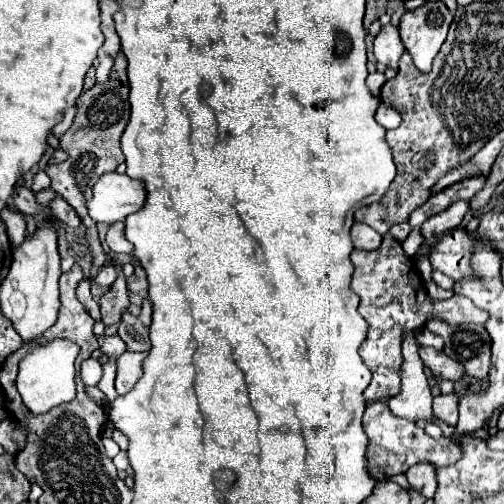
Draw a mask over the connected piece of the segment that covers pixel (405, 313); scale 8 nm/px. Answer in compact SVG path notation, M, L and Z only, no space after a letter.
M387 232L383 236L383 242L377 250L361 250L353 248L351 260L355 264L355 274L351 288L359 294L359 314L369 324L369 334L365 344L361 346L361 358L365 366L371 370L373 378L365 390L365 400L385 400L393 398L401 392L401 342L405 332L417 332L423 330L425 324L433 318L439 318L447 324L485 324L489 320L489 314L481 308L477 308L469 298L465 296L453 296L449 300L433 302L427 294L427 288L423 284L423 300L417 302L417 296L421 292L421 276L415 270L413 258L409 258L403 252L403 246Z

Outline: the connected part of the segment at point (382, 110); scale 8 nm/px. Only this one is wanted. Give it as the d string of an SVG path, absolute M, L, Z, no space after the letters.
M385 102L379 104L379 108L377 108L377 112L375 112L375 120L377 120L383 128L387 128L387 130L397 128L397 126L401 124L401 116L397 114L397 110L395 110L393 106L385 104Z

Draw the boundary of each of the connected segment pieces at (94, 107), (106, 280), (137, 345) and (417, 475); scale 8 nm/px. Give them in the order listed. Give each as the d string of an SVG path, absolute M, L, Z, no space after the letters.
M123 54L117 56L111 72L109 84L95 84L91 90L83 92L77 100L77 114L71 124L71 128L61 136L59 148L69 154L69 158L63 164L47 166L45 174L51 178L51 188L67 200L69 206L77 212L85 226L85 240L89 254L93 256L93 264L103 268L109 266L111 260L103 252L101 242L97 238L97 228L95 222L87 214L87 200L91 198L91 188L99 180L101 174L113 172L125 158L121 156L119 150L119 138L129 122L129 80L127 80L127 58Z
M109 266L107 270L99 270L95 276L93 276L93 282L97 284L97 286L111 286L113 282L115 282L115 278L117 278L117 270L113 268L113 266Z
M125 310L121 316L119 336L125 340L127 350L131 350L131 352L147 352L149 350L149 330L129 310Z
M429 462L415 464L413 468L407 470L407 480L411 488L421 492L425 498L433 498L437 490L437 476L435 476L435 466Z

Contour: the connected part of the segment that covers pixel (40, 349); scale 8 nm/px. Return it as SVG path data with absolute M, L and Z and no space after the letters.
M51 340L47 344L35 344L21 360L17 374L17 390L23 404L31 414L45 414L59 404L75 398L75 358L79 346L71 340Z

